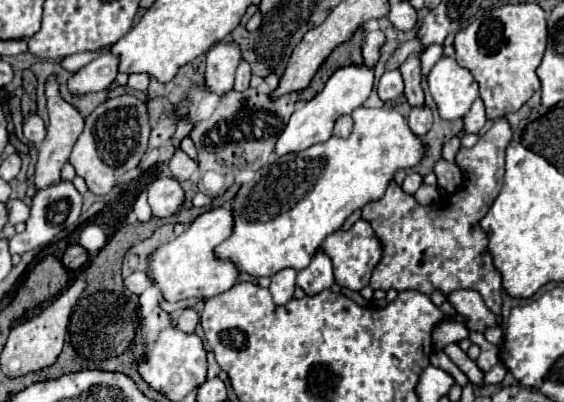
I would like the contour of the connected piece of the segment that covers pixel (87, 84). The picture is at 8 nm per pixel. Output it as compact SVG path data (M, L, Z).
M104 52L68 78L68 92L74 96L84 96L88 92L104 90L114 82L116 74L118 74L118 56Z

